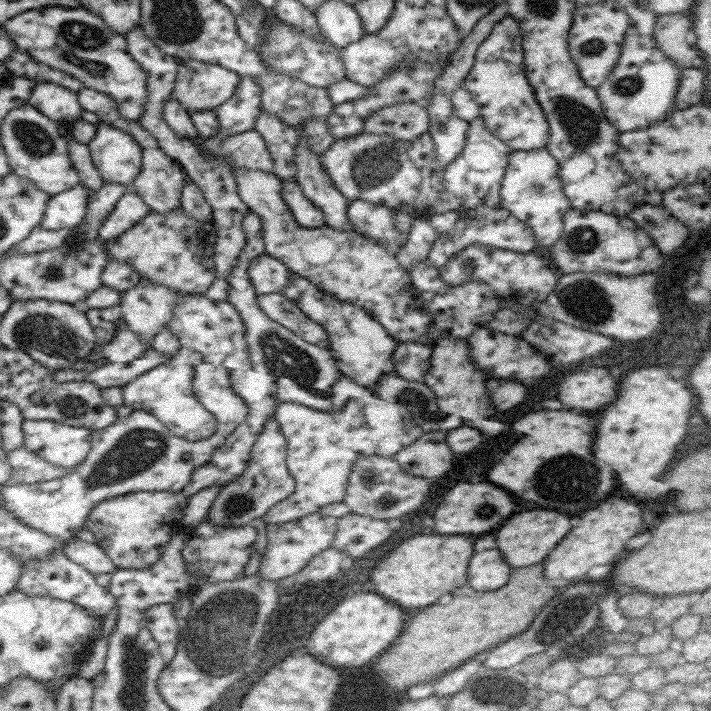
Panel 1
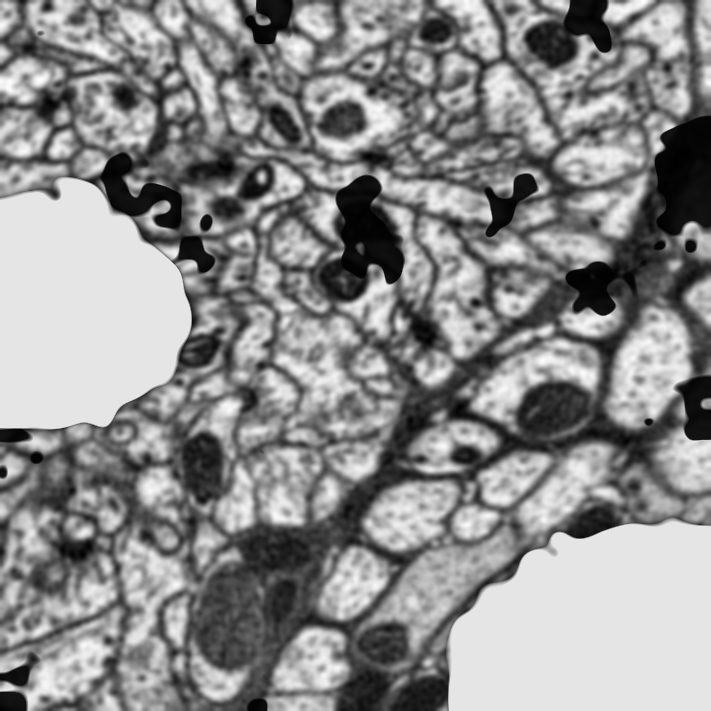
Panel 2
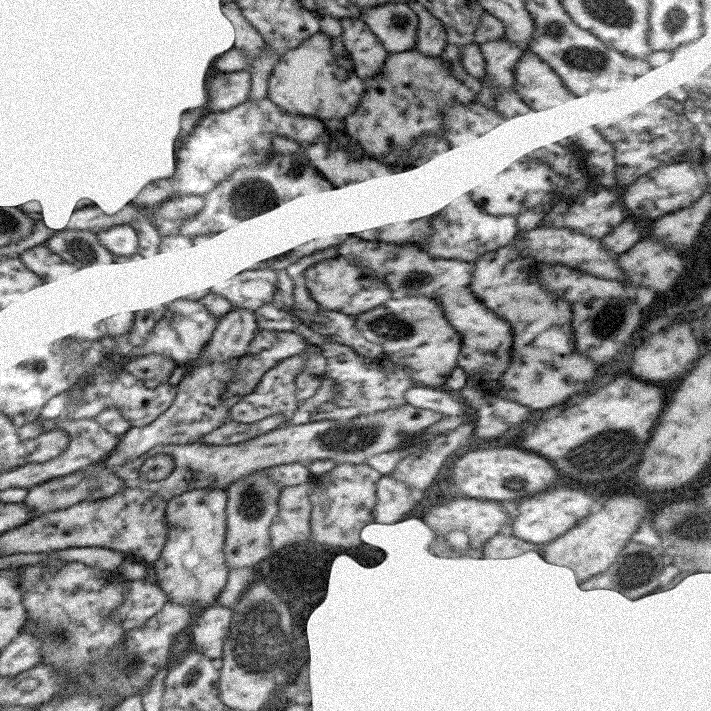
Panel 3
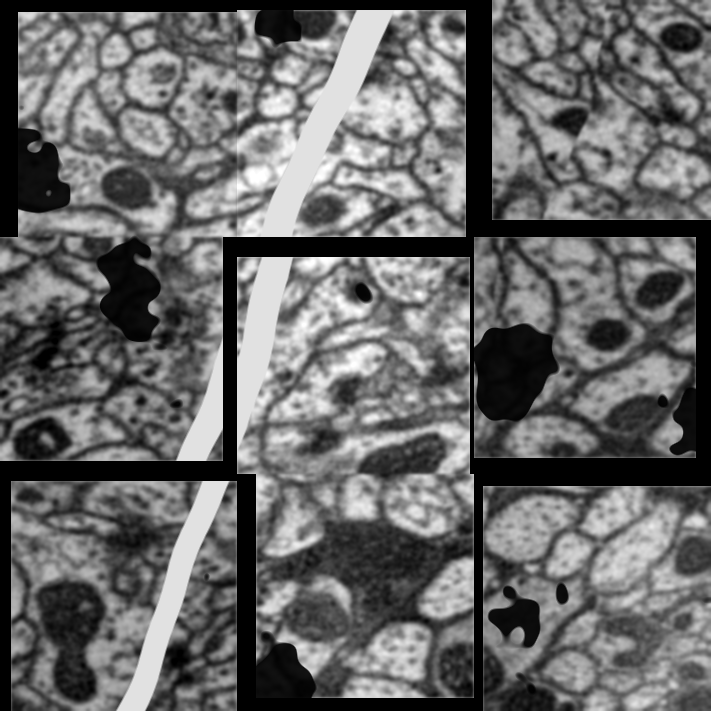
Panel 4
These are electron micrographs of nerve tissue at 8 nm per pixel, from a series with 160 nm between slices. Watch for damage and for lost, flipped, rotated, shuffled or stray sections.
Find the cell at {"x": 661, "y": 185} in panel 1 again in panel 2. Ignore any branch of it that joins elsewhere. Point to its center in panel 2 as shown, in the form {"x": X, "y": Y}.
{"x": 666, "y": 27}

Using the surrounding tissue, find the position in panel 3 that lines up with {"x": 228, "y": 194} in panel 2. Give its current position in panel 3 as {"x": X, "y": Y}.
{"x": 254, "y": 188}

